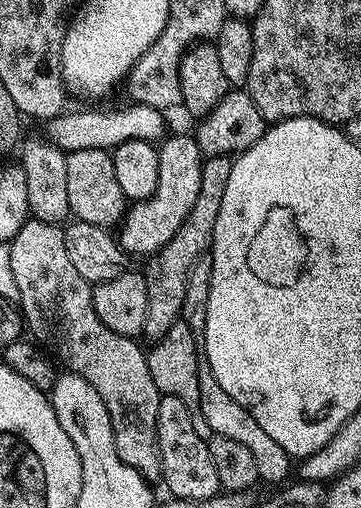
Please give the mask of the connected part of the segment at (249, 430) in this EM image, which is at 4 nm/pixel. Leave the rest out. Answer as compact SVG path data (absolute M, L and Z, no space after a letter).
M203 354L198 358L198 382L202 418L206 418L206 426L210 426L213 436L230 438L234 442L239 442L241 446L246 446L254 458L260 480L263 483L276 484L272 486L283 485L289 479L288 471L291 468L293 471L293 457L289 456L286 450L282 450L282 446L278 446L278 442L274 442L274 438L270 438L270 434L266 434L266 430L262 430L258 422L254 422L251 414L242 406L238 406L238 402L234 402L234 398L230 398L226 390L222 390L222 386L218 386L218 378L214 378L214 370L210 370L210 362Z

